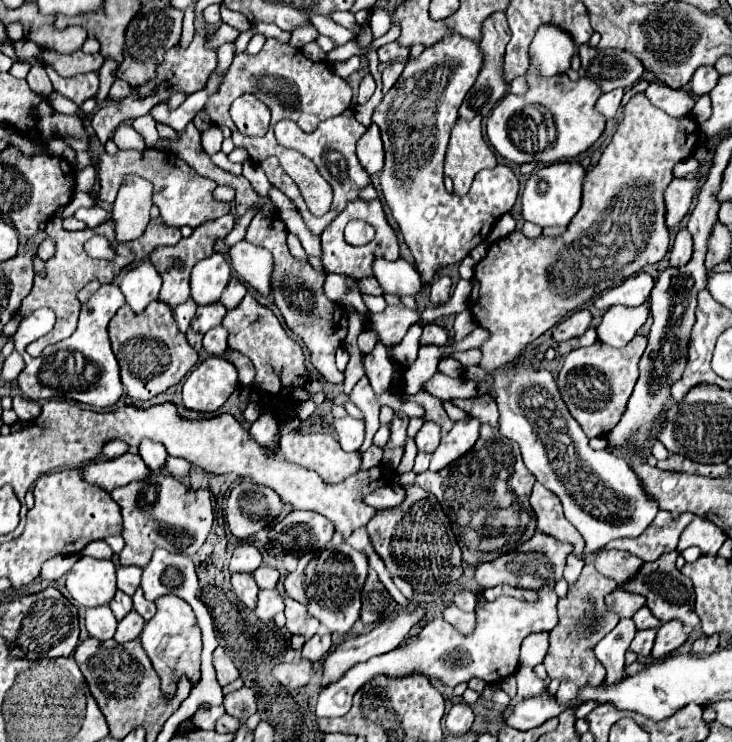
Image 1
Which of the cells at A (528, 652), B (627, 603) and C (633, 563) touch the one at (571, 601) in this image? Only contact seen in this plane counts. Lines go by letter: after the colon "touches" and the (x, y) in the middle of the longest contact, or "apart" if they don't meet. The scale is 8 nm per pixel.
A: touches (547, 648)
B: touches (607, 606)
C: touches (602, 573)

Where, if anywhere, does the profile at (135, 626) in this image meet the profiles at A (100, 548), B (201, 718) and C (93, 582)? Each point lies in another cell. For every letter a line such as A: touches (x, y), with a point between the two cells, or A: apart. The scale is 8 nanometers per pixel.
A: apart
B: apart
C: apart

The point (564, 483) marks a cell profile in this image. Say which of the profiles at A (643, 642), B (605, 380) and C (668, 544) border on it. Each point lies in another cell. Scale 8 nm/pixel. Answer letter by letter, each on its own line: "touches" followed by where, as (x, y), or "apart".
A: apart
B: touches (568, 409)
C: touches (635, 536)

